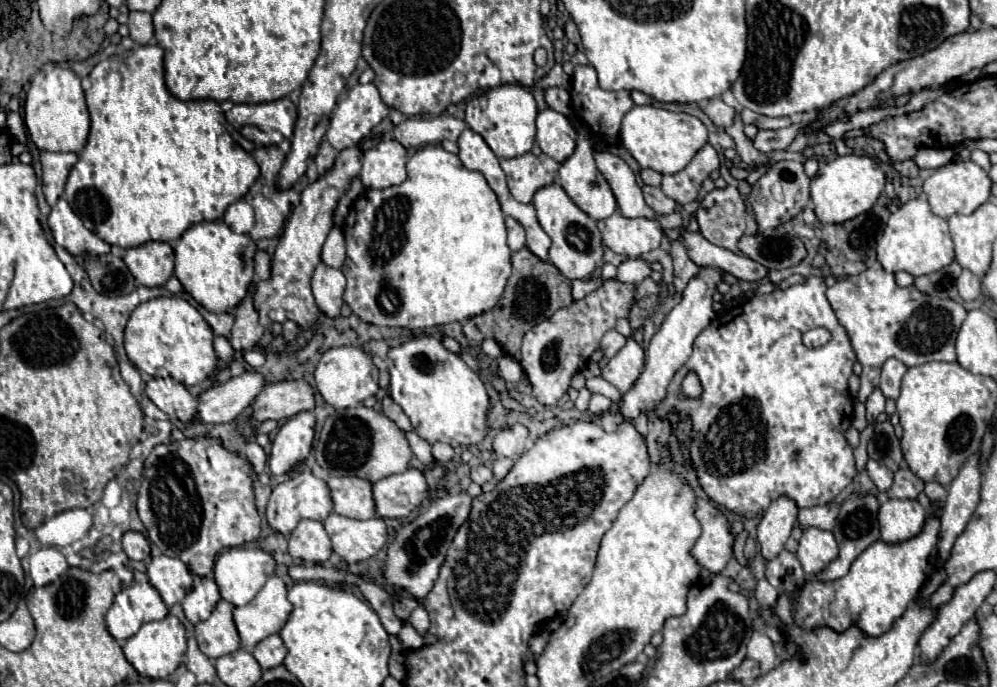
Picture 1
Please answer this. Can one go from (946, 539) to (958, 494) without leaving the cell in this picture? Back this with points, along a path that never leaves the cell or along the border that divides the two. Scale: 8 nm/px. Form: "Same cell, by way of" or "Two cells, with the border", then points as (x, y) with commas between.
Same cell, by way of (951, 515)

